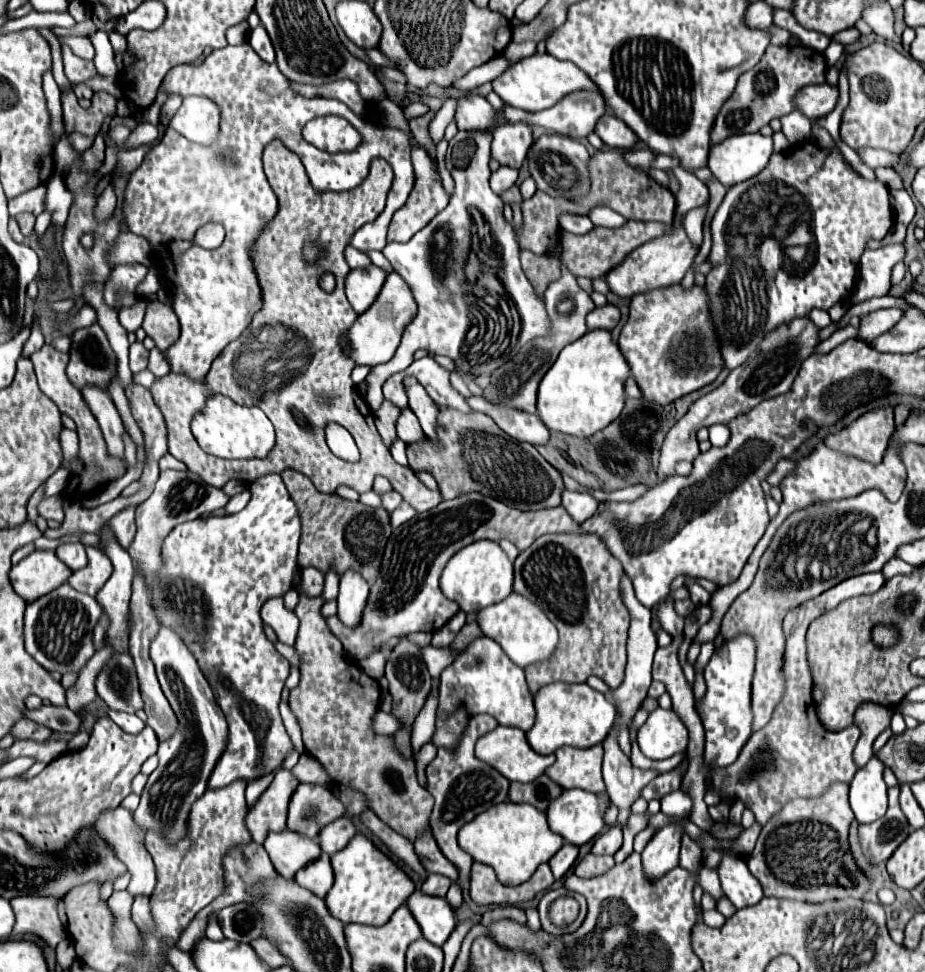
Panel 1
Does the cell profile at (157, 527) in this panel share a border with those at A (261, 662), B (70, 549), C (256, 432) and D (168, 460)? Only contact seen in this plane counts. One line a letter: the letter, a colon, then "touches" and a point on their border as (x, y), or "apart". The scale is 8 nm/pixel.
A: touches (167, 535)
B: apart
C: apart
D: touches (174, 470)

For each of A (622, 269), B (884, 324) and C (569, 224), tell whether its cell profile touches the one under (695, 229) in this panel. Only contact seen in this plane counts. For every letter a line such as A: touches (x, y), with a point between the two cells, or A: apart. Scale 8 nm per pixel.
A: touches (687, 235)
B: apart
C: apart

